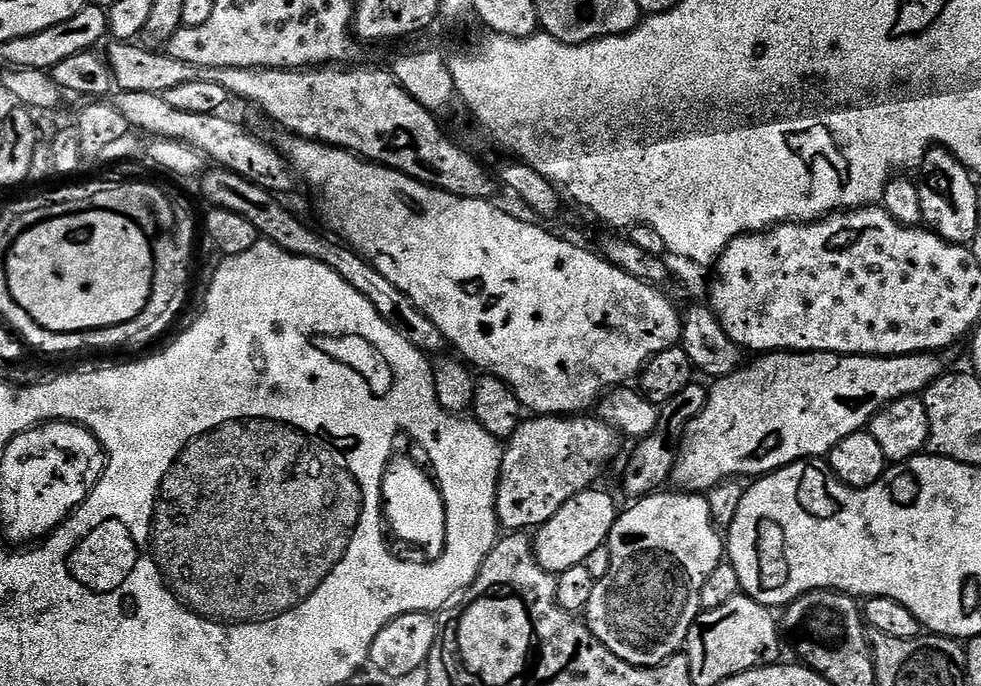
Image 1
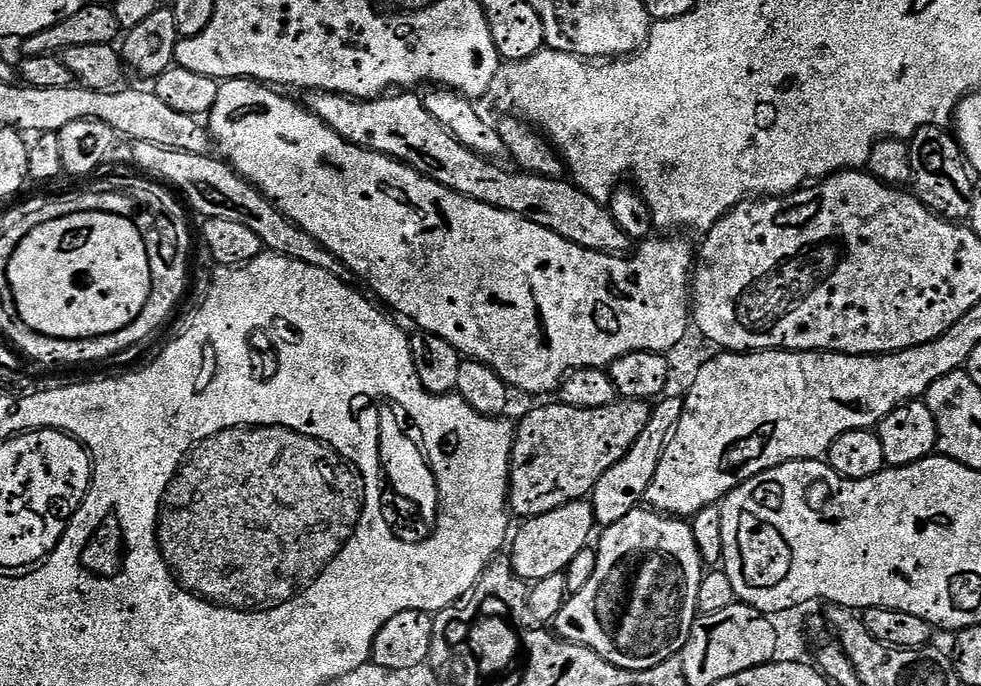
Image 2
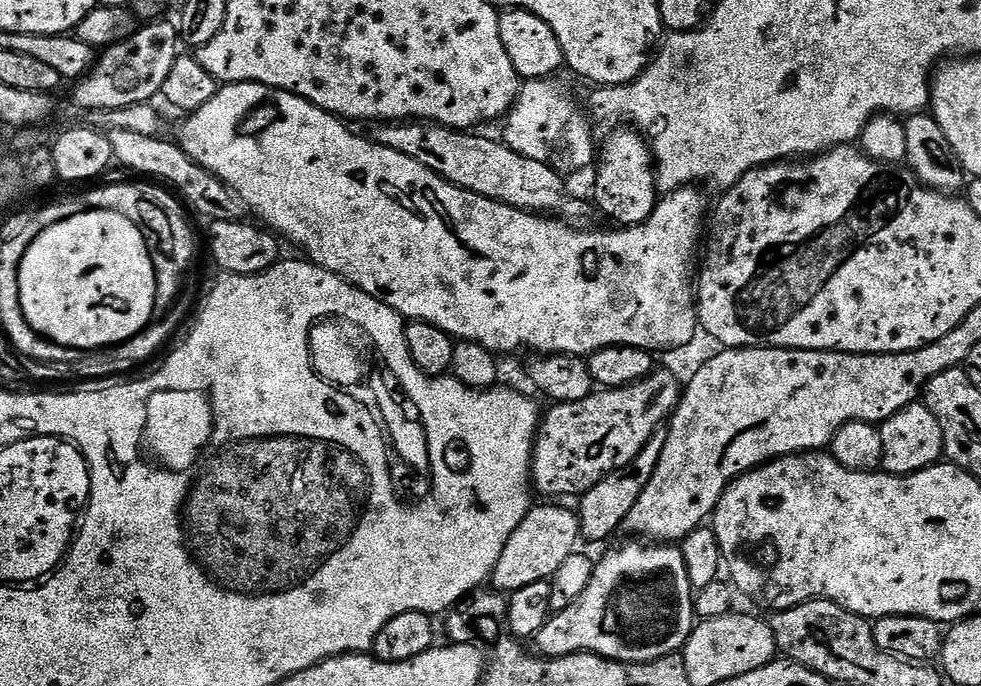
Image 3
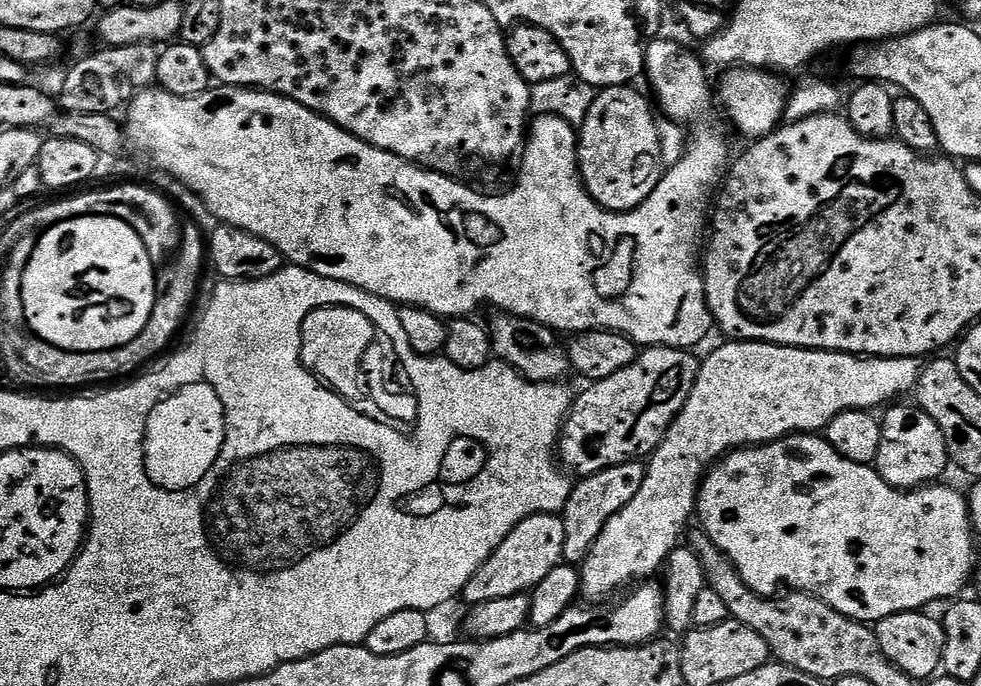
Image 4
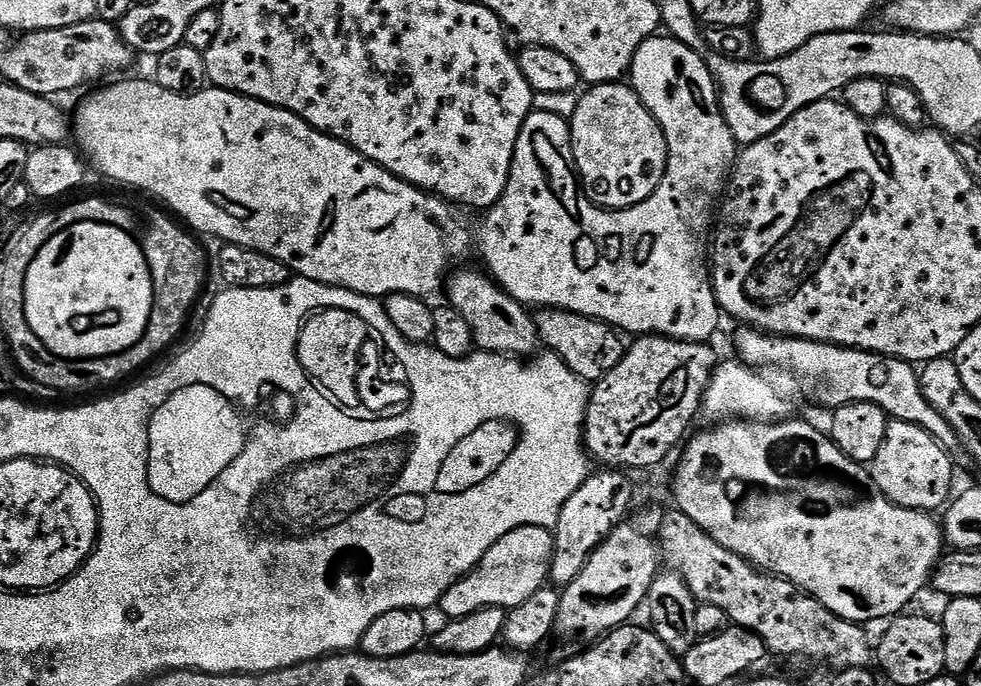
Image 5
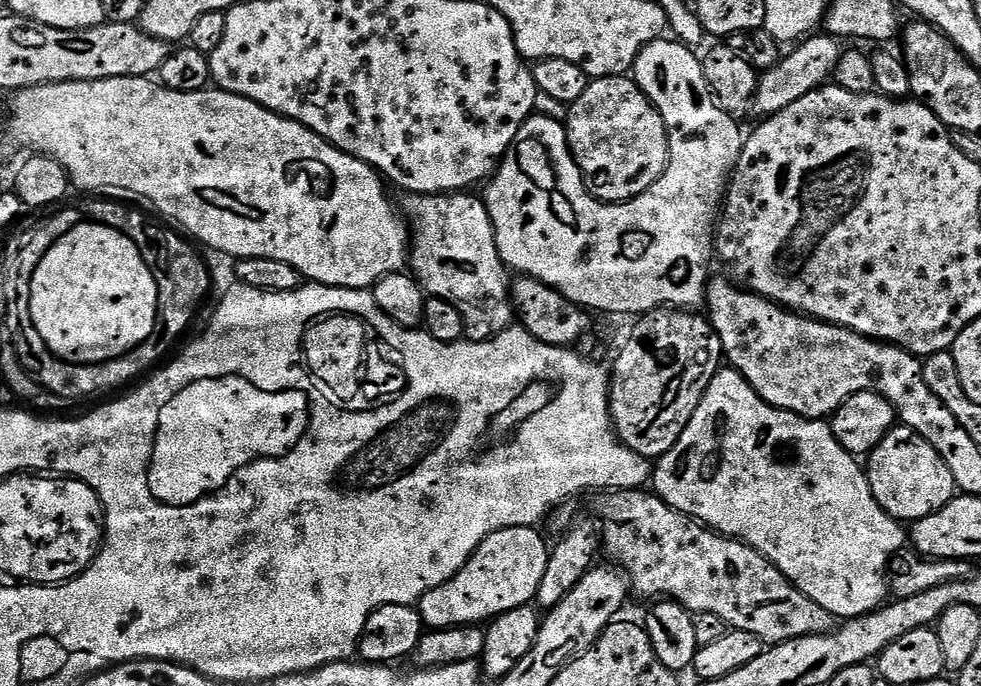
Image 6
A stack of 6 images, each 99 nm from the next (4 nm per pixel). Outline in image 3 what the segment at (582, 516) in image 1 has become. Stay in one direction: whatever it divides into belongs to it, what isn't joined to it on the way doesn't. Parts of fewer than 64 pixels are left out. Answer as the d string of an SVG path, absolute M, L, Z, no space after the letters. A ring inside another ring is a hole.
M544 502L544 505L533 506L522 518L518 530L510 534L506 542L506 550L502 550L502 558L494 566L490 577L490 584L501 594L511 594L522 590L522 586L530 586L530 582L551 580L552 575L577 551L581 543L580 517L568 508L559 508L559 503Z

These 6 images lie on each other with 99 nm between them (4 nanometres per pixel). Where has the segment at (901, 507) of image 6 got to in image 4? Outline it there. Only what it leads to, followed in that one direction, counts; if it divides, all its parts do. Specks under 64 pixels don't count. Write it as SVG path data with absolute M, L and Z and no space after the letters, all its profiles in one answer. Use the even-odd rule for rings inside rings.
M900 402L883 413L885 416L880 420L882 442L878 446L878 458L874 465L876 473L889 486L901 490L931 486L950 468L946 438L942 438L938 422L934 422L934 418L930 418L930 414L926 414L919 406L911 407L907 408L904 402Z

